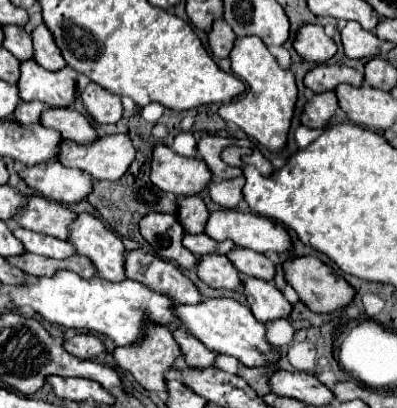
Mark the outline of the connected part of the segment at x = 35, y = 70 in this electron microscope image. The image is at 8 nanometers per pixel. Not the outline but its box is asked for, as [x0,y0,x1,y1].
[17,59,77,107]

